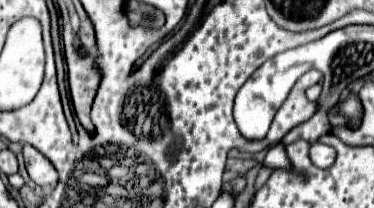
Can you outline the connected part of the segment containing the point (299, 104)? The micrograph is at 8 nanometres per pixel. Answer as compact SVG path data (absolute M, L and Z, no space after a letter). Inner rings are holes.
M311 69L299 77L299 83L295 83L295 87L291 89L283 107L279 109L279 113L267 133L267 139L263 139L263 143L259 143L259 151L269 149L269 145L279 143L287 131L297 127L299 123L307 121L315 113L315 103L311 103L305 97L305 89L319 81L321 81L321 71L317 71L317 69Z

